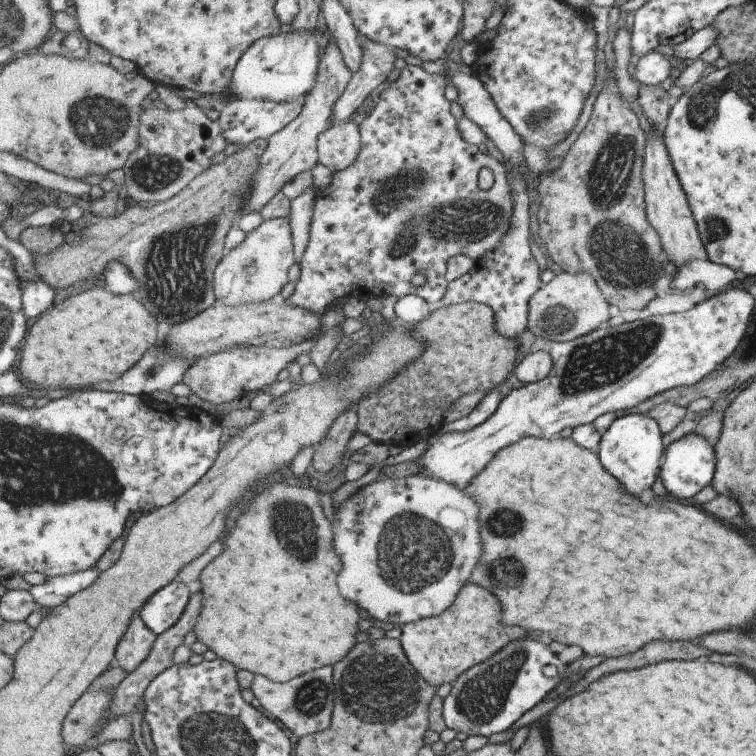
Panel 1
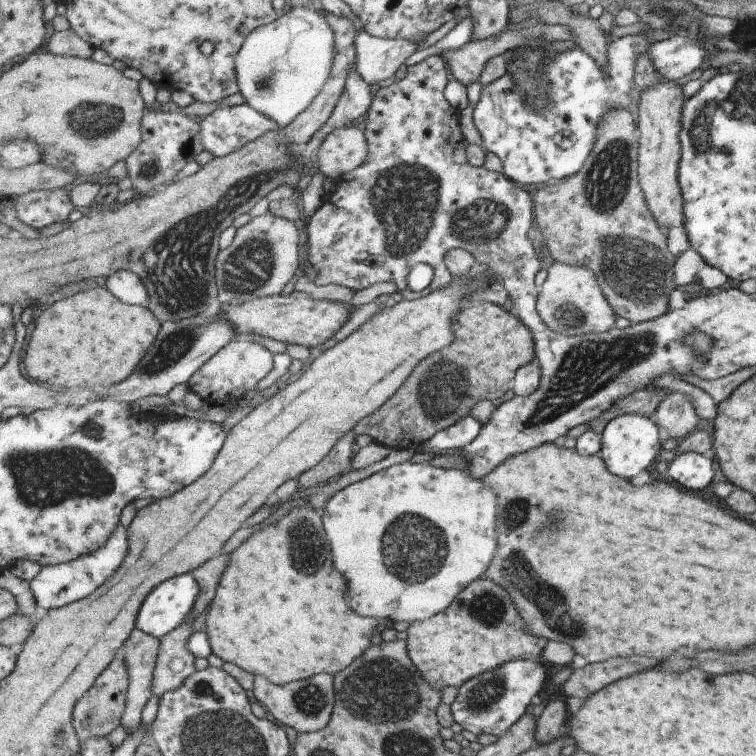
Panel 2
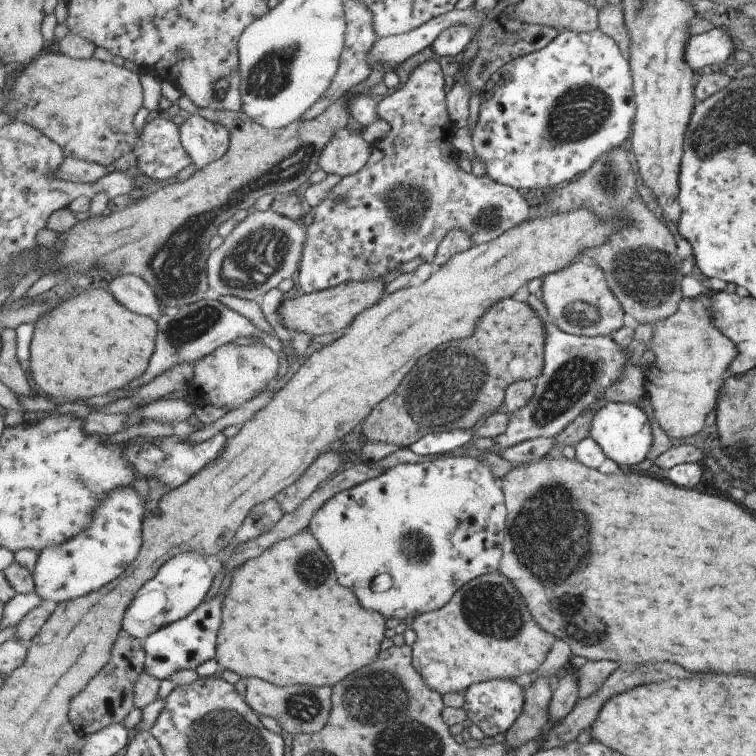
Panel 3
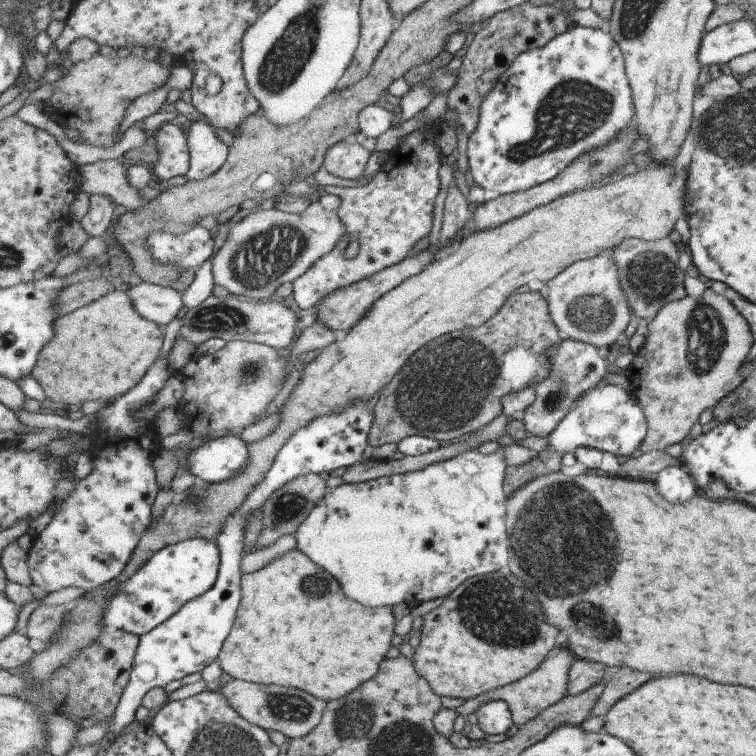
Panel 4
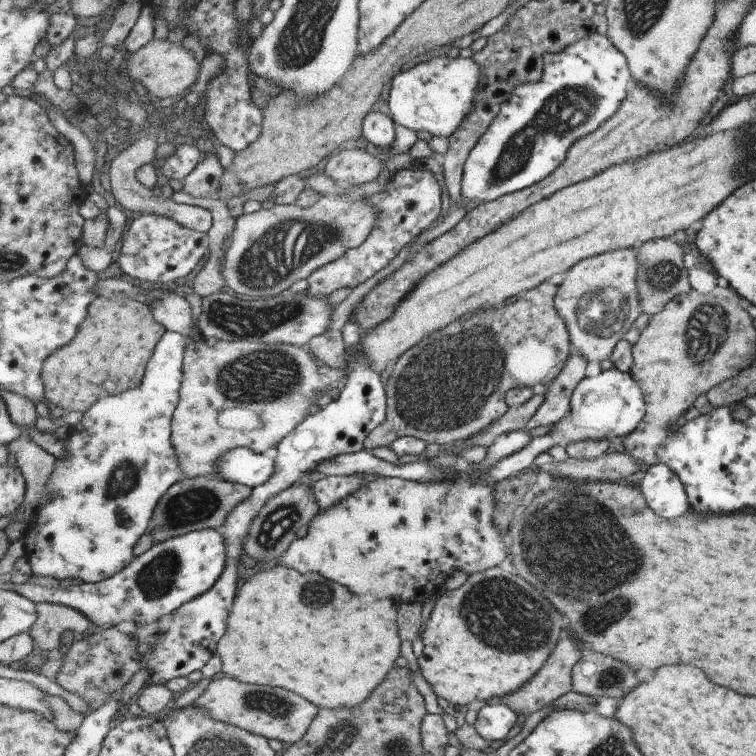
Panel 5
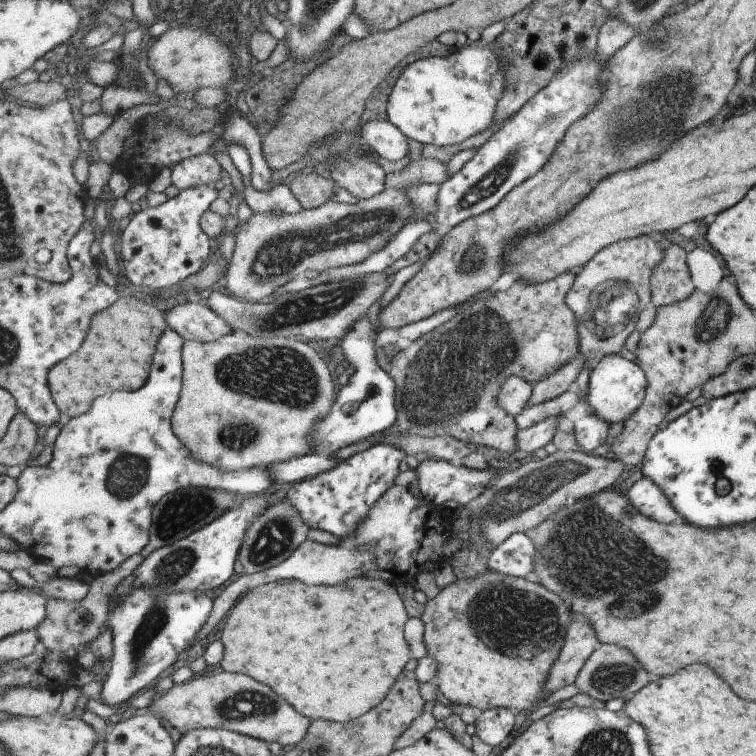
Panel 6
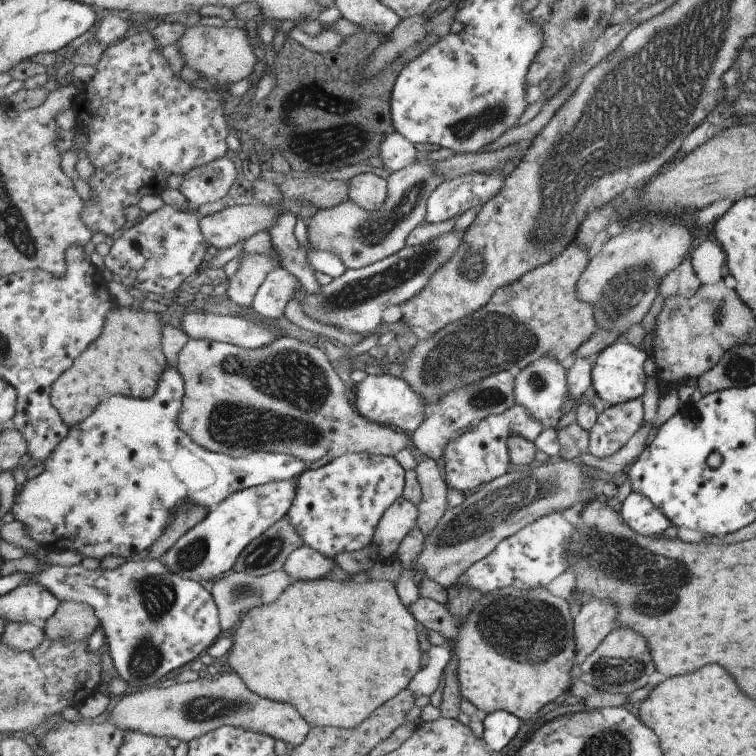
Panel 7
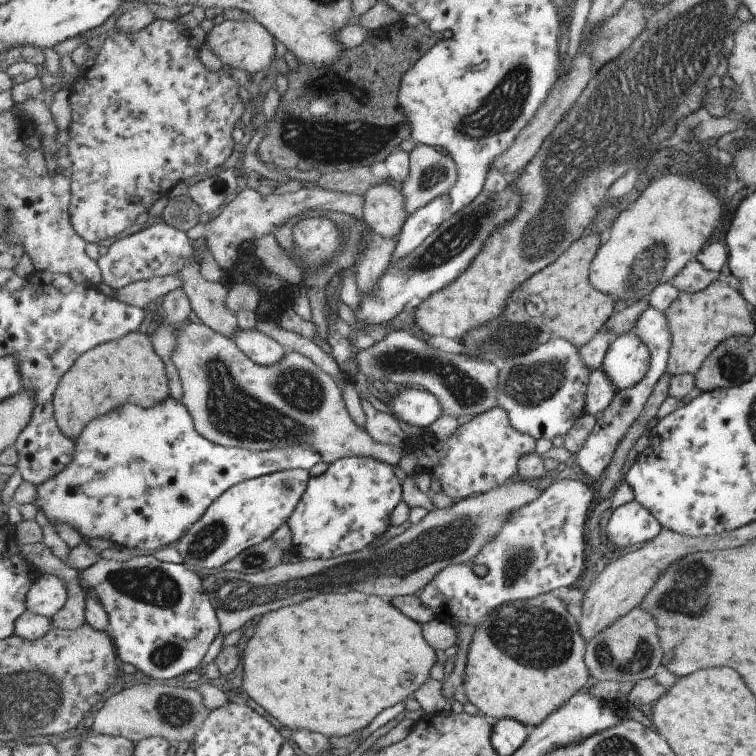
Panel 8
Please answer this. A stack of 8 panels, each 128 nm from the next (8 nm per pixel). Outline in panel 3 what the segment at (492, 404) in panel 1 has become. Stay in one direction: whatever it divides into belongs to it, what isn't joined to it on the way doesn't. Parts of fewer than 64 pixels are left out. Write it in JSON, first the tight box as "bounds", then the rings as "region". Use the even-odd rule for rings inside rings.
{"bounds":[410,429,477,456],"region":[[[476,429],[472,430],[453,430],[439,433],[430,432],[419,442],[410,446],[410,450],[421,456],[433,456],[435,454],[445,454],[457,448],[465,446],[467,442],[477,437]]]}

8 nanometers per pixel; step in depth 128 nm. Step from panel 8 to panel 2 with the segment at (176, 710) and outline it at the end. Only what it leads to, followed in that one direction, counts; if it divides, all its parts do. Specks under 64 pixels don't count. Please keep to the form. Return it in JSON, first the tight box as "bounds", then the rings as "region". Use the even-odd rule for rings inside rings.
{"bounds":[252,674,336,733],"region":[[[319,674],[311,680],[299,680],[287,686],[275,686],[265,676],[257,676],[252,689],[254,698],[269,711],[275,720],[293,728],[297,733],[321,730],[329,724],[336,705],[335,688],[331,674]]]}

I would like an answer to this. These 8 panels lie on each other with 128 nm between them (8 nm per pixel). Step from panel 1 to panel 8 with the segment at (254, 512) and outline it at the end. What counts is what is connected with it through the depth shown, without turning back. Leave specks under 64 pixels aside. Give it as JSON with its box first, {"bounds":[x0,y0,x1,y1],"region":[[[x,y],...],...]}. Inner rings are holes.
{"bounds":[241,594,439,736],"region":[[[323,594],[303,604],[267,612],[257,622],[241,652],[241,689],[292,732],[309,730],[323,736],[349,736],[367,728],[383,710],[411,698],[427,680],[439,656],[425,640],[421,624],[399,612],[391,600],[375,594]]]}

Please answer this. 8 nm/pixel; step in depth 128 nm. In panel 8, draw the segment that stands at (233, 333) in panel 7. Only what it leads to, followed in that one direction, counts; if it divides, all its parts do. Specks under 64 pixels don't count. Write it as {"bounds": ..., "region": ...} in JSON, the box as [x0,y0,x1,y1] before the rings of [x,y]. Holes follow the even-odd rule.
{"bounds":[233,327,287,366],"region":[[[258,327],[253,330],[240,330],[237,328],[237,334],[233,342],[239,345],[239,348],[246,352],[251,360],[259,366],[271,366],[275,362],[281,362],[287,354],[286,348],[269,334],[261,332]]]}

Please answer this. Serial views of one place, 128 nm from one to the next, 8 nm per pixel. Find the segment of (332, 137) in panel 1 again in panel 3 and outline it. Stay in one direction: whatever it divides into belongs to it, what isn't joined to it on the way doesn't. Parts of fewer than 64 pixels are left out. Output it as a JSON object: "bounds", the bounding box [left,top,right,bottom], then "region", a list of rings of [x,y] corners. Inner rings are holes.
{"bounds":[320,133,373,178],"region":[[[350,133],[345,138],[333,138],[321,154],[320,169],[326,174],[345,178],[361,172],[372,155],[373,144],[361,134]]]}

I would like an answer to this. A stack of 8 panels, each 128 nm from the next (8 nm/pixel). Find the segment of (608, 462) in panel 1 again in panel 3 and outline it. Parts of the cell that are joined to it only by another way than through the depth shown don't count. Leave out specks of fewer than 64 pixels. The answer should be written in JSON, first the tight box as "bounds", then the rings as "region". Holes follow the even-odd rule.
{"bounds":[589,402,653,470],"region":[[[610,402],[603,406],[591,419],[589,437],[592,437],[622,470],[629,470],[634,464],[647,461],[653,444],[653,428],[647,414],[640,407],[630,403]]]}

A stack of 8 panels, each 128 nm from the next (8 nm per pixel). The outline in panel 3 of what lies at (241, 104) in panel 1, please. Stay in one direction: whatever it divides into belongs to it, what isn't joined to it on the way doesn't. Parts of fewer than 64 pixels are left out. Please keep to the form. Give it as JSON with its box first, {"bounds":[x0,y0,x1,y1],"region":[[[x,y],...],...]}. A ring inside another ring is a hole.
{"bounds":[180,115,231,171],"region":[[[198,115],[188,116],[180,126],[182,143],[193,158],[196,171],[222,159],[231,144],[231,132],[225,124]]]}

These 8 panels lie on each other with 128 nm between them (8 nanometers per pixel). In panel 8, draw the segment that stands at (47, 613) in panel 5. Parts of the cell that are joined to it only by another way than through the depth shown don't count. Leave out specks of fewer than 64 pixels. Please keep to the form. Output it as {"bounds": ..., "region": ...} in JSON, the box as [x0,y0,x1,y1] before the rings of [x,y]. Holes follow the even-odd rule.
{"bounds":[19,543,87,630],"region":[[[42,543],[42,550],[33,550],[33,544],[19,546],[19,556],[25,558],[34,568],[42,573],[63,578],[67,584],[67,604],[52,618],[53,629],[77,630],[87,624],[87,598],[83,588],[77,582],[77,571],[65,565]]]}

